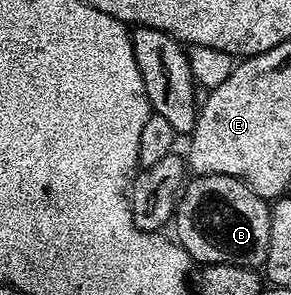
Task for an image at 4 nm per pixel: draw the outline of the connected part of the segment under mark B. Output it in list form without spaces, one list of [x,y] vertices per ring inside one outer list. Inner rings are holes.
[[[196,176],[188,180],[175,207],[174,236],[192,262],[204,265],[263,267],[269,251],[271,206],[236,177]]]

